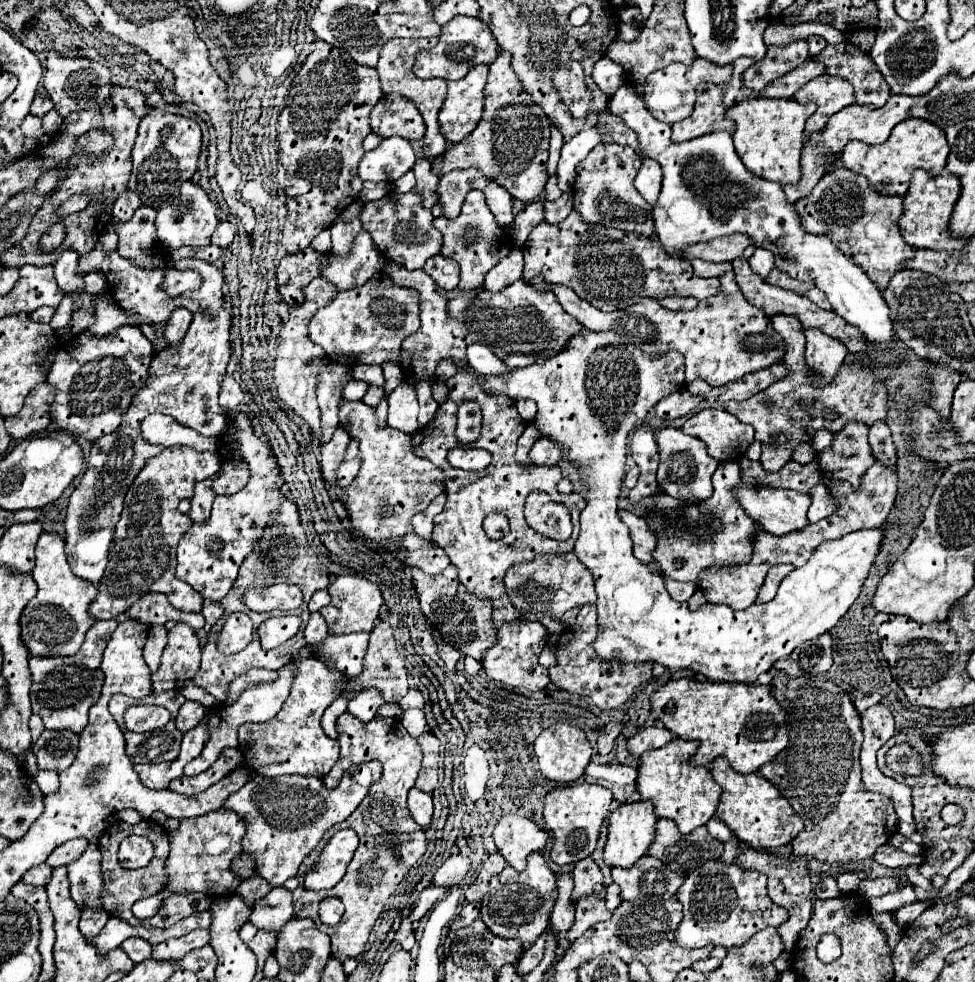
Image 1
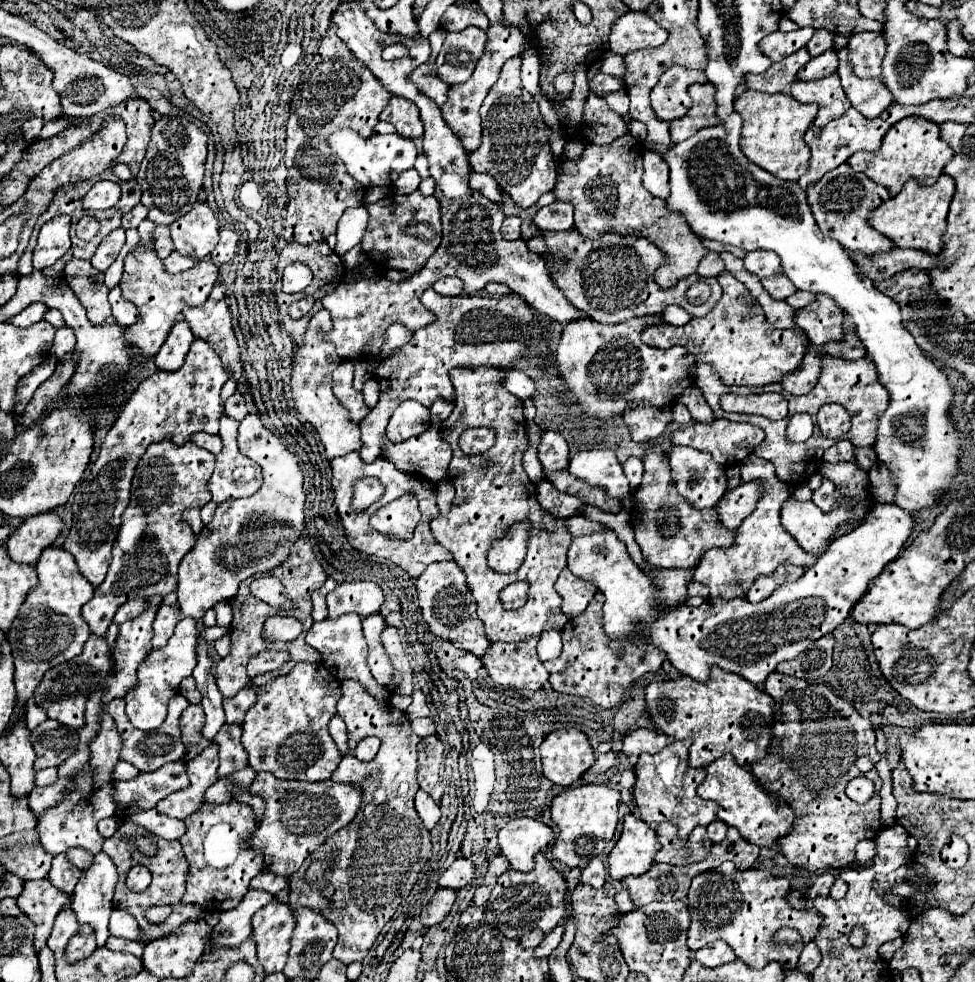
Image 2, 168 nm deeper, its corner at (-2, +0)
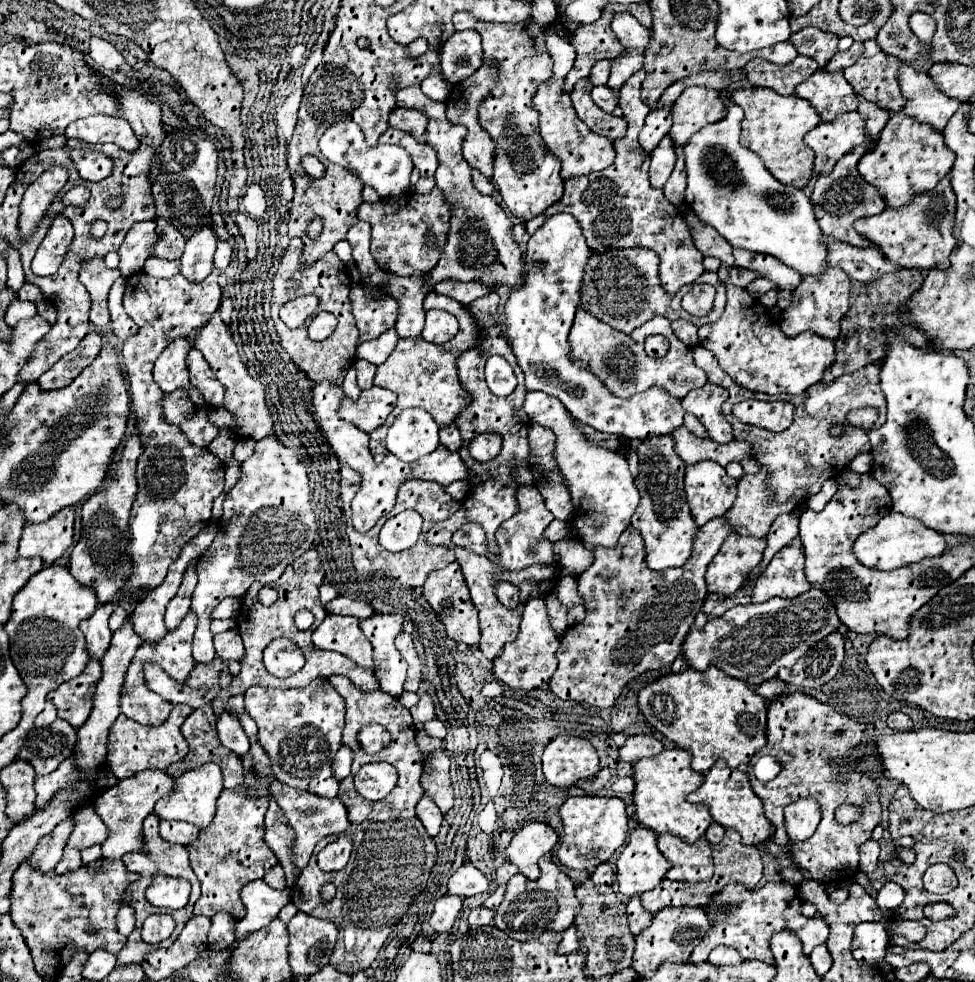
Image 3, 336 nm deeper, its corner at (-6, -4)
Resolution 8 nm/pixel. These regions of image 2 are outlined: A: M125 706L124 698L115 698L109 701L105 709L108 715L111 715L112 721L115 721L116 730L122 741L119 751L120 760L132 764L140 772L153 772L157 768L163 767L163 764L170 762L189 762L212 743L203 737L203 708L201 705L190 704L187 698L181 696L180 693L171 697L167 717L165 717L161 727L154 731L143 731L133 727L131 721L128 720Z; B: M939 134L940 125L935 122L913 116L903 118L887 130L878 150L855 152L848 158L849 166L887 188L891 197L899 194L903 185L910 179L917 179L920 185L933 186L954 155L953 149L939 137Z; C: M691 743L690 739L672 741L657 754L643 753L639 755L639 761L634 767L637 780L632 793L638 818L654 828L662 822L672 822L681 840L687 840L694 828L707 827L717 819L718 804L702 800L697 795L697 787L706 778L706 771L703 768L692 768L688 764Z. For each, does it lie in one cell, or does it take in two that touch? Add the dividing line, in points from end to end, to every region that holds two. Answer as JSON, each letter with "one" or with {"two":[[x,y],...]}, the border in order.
{"A":{"two":[[190,704],[181,713],[179,718],[181,741],[184,745],[184,752],[180,760]]},"B":"one","C":"one"}

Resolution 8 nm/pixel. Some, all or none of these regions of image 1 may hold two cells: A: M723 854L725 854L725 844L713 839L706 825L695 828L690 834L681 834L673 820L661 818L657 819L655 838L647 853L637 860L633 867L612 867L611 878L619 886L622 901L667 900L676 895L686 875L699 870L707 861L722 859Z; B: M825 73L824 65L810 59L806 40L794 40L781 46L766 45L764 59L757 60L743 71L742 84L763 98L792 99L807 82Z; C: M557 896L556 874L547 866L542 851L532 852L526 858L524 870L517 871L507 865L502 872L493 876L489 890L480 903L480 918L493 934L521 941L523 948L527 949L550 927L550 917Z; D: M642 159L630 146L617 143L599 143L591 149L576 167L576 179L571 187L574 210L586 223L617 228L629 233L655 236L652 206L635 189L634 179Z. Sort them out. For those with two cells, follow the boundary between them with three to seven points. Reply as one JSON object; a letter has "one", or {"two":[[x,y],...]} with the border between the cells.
{"A":{"two":[[646,854],[660,859],[673,871],[677,871],[684,876]]},"B":{"two":[[809,59],[769,82],[757,93]]},"C":"one","D":"one"}

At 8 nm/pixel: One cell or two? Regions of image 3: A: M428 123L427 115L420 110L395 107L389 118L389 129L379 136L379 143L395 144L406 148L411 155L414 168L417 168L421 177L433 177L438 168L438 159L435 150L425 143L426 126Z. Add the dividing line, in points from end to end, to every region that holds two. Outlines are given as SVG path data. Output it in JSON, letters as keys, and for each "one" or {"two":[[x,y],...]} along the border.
{"A":{"two":[[390,127],[402,129],[422,140]]}}

